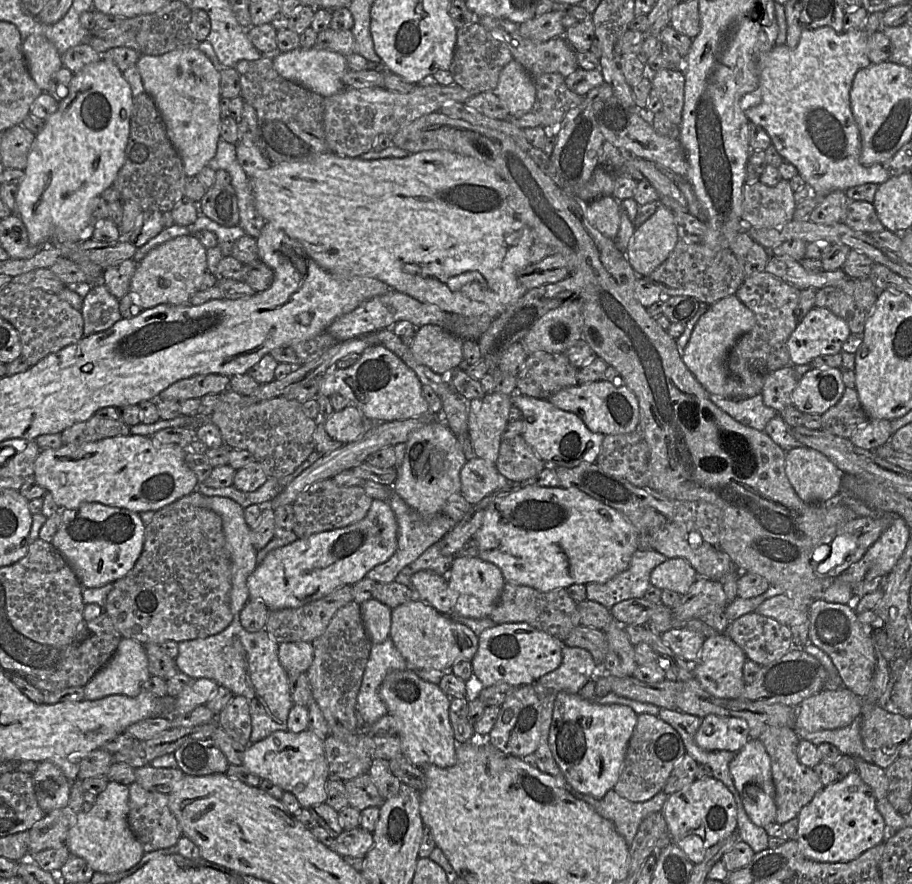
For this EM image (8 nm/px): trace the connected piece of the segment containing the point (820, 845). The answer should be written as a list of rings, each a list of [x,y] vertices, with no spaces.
[[[856,770],[833,784],[824,786],[798,814],[797,842],[807,858],[817,862],[850,862],[885,841],[885,821],[876,807],[877,799]]]

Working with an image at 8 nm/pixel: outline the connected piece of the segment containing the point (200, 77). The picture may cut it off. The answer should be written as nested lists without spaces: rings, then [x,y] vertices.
[[[197,47],[159,56],[140,55],[137,63],[143,87],[163,120],[170,142],[179,154],[186,176],[196,176],[215,156],[220,138],[220,73]]]

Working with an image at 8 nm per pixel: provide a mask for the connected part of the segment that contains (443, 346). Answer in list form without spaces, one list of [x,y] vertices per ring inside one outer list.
[[[442,326],[418,328],[410,346],[415,359],[437,374],[447,376],[463,362],[463,339]]]

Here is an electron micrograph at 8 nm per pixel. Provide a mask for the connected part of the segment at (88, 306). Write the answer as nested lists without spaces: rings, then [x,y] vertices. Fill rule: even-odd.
[[[104,284],[91,287],[83,298],[81,313],[84,321],[84,337],[105,331],[122,319],[119,300]]]

